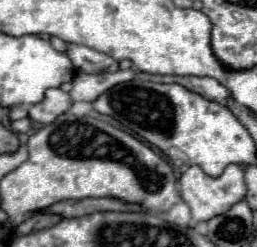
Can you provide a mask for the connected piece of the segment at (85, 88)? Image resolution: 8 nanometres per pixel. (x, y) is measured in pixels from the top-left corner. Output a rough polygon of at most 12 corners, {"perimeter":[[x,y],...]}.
{"perimeter":[[134,70],[76,74],[72,102],[94,102],[116,84],[136,78]]}

